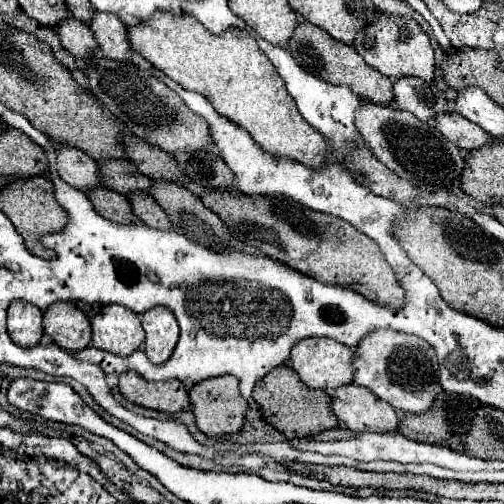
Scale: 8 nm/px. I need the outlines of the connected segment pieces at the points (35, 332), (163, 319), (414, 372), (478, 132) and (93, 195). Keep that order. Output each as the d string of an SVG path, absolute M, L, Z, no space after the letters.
M15 300L7 310L7 330L15 344L35 346L43 334L41 310L29 302Z
M155 306L143 312L141 324L145 330L145 354L149 356L151 362L161 364L171 356L177 344L179 338L177 320L169 308Z
M377 328L363 336L353 352L353 384L369 388L401 412L425 412L439 392L439 362L431 344L415 334Z
M445 112L435 116L435 128L453 144L465 150L475 150L483 144L489 142L489 134L481 130L477 124L469 122L461 114L455 112Z
M91 188L87 192L87 198L91 200L91 204L95 206L95 210L105 216L107 220L115 220L115 222L133 222L133 214L131 214L131 204L127 200L127 196L109 190L109 188Z

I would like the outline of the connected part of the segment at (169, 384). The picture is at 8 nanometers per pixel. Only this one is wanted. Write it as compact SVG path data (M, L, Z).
M127 370L119 376L121 394L139 406L163 410L163 412L179 412L189 408L189 396L179 380L163 380L149 382L141 374Z

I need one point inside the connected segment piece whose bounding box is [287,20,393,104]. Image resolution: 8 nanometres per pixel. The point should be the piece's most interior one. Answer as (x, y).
(315, 51)

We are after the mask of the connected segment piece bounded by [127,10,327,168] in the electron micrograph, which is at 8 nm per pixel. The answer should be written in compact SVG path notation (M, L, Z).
M157 10L147 22L127 26L127 38L137 54L185 90L203 94L219 114L243 126L267 152L299 160L313 168L323 164L327 142L299 116L295 100L291 100L277 68L263 56L257 40L247 30L229 28L217 36L193 14Z

